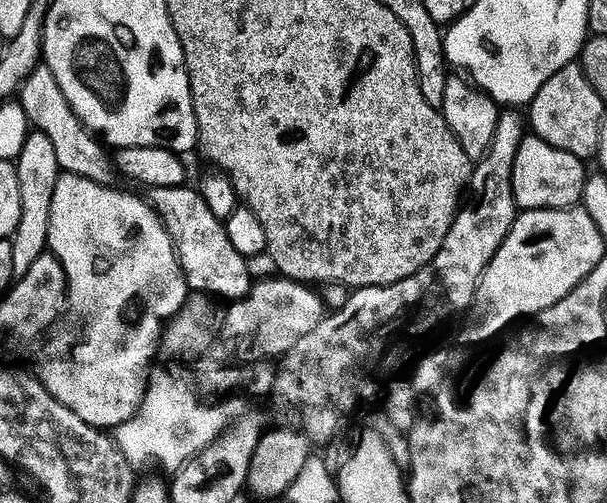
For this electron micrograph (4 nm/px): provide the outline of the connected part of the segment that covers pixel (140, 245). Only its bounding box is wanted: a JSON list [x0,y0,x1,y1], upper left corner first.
[45,175,189,431]

